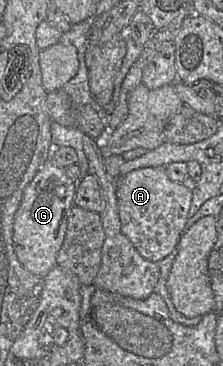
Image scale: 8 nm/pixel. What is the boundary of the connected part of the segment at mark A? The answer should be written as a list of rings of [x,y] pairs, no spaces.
[[[165,167],[136,169],[116,179],[116,197],[122,233],[144,259],[159,262],[176,249],[188,220],[192,191],[171,181]]]

